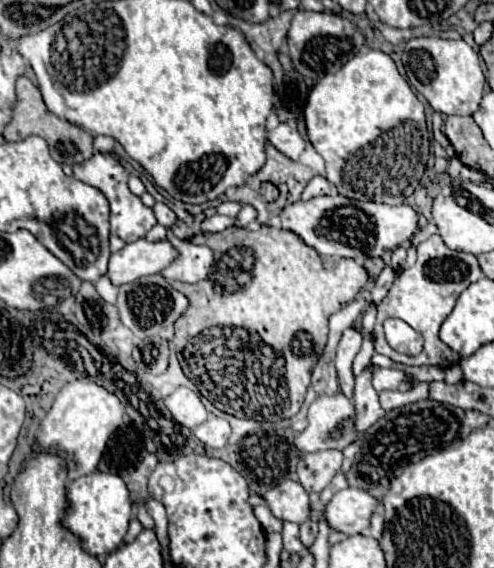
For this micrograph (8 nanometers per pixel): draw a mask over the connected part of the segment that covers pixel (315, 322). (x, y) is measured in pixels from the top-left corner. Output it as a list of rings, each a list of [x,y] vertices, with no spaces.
[[[234,226],[226,228],[224,232],[198,236],[200,244],[204,240],[204,244],[214,250],[216,256],[214,270],[206,280],[198,284],[174,282],[174,288],[180,290],[190,300],[190,306],[182,314],[182,320],[176,322],[174,342],[178,344],[178,352],[190,370],[190,378],[196,382],[202,396],[206,396],[216,408],[236,418],[274,422],[298,414],[306,396],[306,388],[310,384],[310,372],[318,362],[328,340],[328,318],[334,312],[338,312],[344,304],[356,298],[356,294],[368,282],[368,272],[352,258],[338,258],[338,260],[322,258],[312,246],[308,246],[300,236],[296,236],[290,230],[270,228],[270,226],[260,230],[274,230],[274,232],[258,232],[258,230],[250,232]]]

